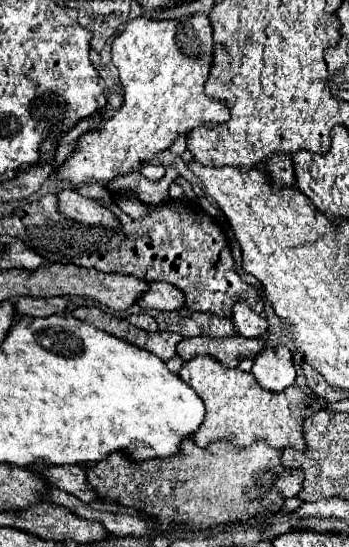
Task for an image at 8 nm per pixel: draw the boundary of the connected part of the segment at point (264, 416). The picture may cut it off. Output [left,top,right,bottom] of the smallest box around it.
[180,357,320,451]

